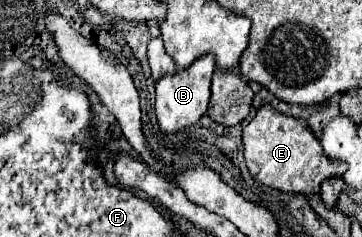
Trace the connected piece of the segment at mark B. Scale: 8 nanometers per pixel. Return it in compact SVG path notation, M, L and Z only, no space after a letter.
M203 56L203 58L197 58L197 62L193 62L187 70L181 70L173 76L163 76L155 84L155 92L157 92L155 114L157 114L161 132L177 134L181 128L189 128L201 120L209 104L209 84L211 84L213 70L215 70L213 56Z

